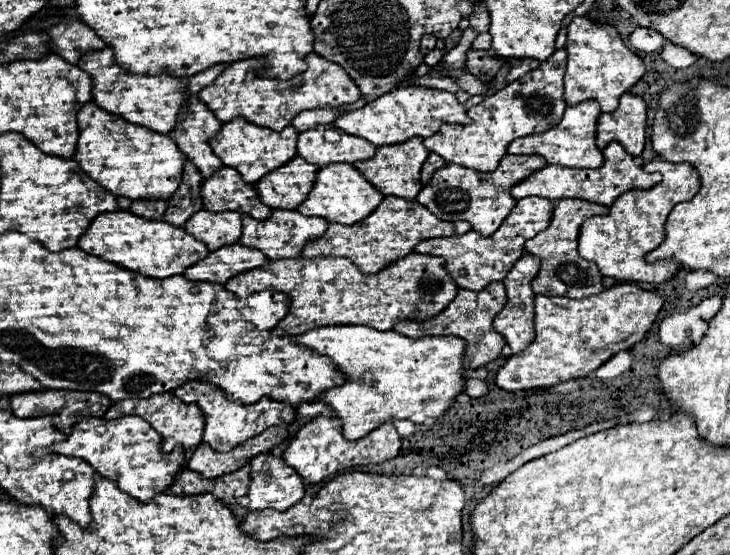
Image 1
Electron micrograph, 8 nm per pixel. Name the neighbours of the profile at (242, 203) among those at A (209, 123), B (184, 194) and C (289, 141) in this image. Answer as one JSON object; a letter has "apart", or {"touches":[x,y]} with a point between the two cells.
{"A":{"touches":[214,171]},"B":{"touches":[201,194]},"C":{"touches":[240,174]}}

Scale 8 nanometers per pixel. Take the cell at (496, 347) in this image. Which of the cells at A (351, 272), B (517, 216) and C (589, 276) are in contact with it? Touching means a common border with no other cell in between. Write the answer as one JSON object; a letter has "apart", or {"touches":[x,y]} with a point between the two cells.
{"A":{"touches":[430,317]},"B":{"touches":[483,288]},"C":"apart"}

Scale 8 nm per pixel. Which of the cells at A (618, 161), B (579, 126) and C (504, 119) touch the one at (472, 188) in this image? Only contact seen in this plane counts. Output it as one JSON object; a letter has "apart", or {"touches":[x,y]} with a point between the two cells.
{"A":{"touches":[522,181]},"B":{"touches":[529,154]},"C":{"touches":[477,170]}}

